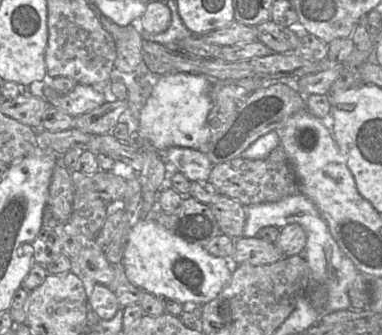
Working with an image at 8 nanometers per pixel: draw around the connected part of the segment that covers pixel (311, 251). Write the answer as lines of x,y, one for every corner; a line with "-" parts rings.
299,193
277,202
250,205
245,208
246,222
243,237
256,237
263,227
283,228
293,223
301,225
307,235
307,243
302,256
309,266
312,288
315,285
321,285
326,289
326,312
352,309
349,290
362,274
357,270
353,261
340,249
326,222
309,198

